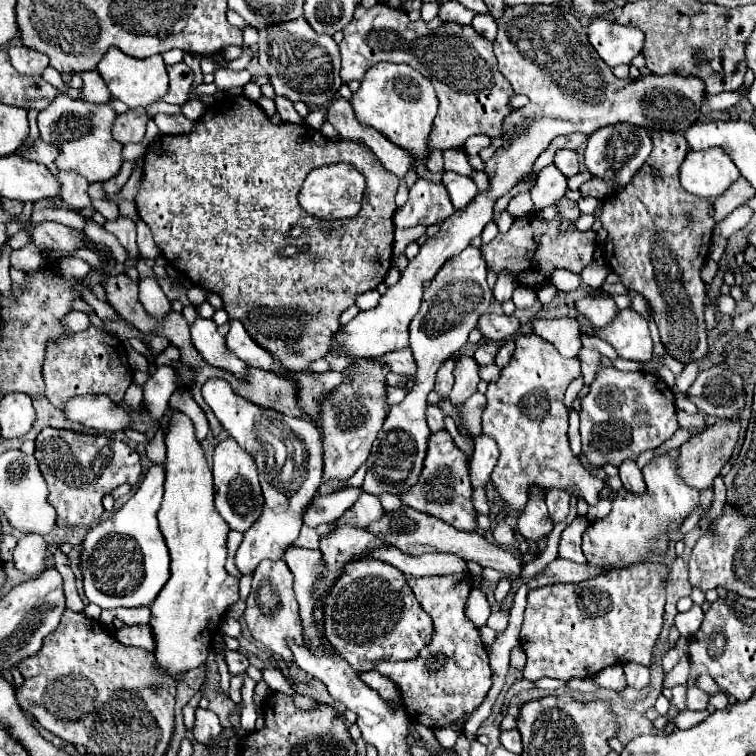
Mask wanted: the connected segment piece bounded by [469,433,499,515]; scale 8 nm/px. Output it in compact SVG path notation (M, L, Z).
M483 433L477 435L477 439L473 441L475 441L475 453L469 461L469 473L471 473L471 483L473 483L473 505L477 513L489 515L489 505L485 499L485 485L497 463L499 451L497 451L497 443Z

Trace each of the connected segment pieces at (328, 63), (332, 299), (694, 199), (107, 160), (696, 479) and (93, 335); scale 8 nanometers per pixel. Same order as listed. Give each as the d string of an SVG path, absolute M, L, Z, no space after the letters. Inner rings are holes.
M303 17L293 19L289 23L277 23L273 27L267 27L265 31L257 31L257 33L259 33L259 43L257 43L259 65L269 75L269 81L277 95L283 95L291 101L303 101L311 107L327 107L337 97L337 91L343 85L343 79L339 75L339 71L341 71L339 45L333 41L331 35L317 35L317 31L313 31L313 27L309 27L309 23L305 23Z
M227 95L219 101L215 101L211 107L207 107L205 115L195 121L191 133L187 133L187 135L161 135L147 147L145 165L143 165L143 179L141 179L141 187L135 195L135 205L137 205L137 211L139 211L141 219L151 229L153 239L155 239L157 247L161 249L163 257L179 273L183 273L193 285L197 285L205 291L217 293L223 299L223 309L227 311L229 319L239 319L243 323L245 331L249 333L249 337L259 347L269 351L269 355L285 371L299 373L299 371L307 371L313 361L323 359L327 353L333 353L333 335L337 335L337 331L341 329L339 315L355 303L357 295L361 295L365 291L371 291L371 289L377 289L379 283L385 279L387 271L391 267L391 255L393 255L393 233L395 233L393 215L397 211L397 205L395 205L397 187L399 187L397 175L387 171L371 151L363 149L355 141L331 141L331 139L323 137L319 131L315 131L313 127L305 125L305 123L299 123L299 125L295 125L295 123L277 123L275 125L275 123L271 123L271 119L265 115L265 111L257 103L253 103L253 101L249 101L247 97L241 97L241 95ZM331 163L349 163L357 171L361 171L361 175L367 181L365 193L363 193L363 207L351 219L335 219L335 221L315 219L315 217L307 215L297 203L297 193L299 193L305 177L309 175L309 171L313 171L317 167L323 167L323 165L331 165ZM289 245L307 247L307 251L297 253L293 257L275 255L279 249L285 249Z
M653 131L651 139L653 151L649 159L643 163L641 171L637 171L637 175L633 177L633 183L611 193L603 203L601 223L609 233L605 241L605 257L611 269L621 277L625 289L633 289L649 301L653 319L659 327L659 335L667 353L681 363L693 363L701 361L707 355L707 333L703 319L705 283L701 281L699 271L709 253L715 221L709 215L711 201L701 199L697 195L689 195L679 183L677 171L687 155L687 139L683 137L683 133Z
M63 93L47 109L39 113L37 125L39 125L41 139L53 143L59 149L57 167L61 167L63 171L73 171L77 175L83 175L89 183L95 183L95 181L103 183L115 177L123 163L123 157L121 157L123 145L111 137L111 127L115 117L117 113L111 109L111 105L75 101Z
M717 419L713 427L707 427L703 433L691 437L687 443L679 447L677 467L681 479L685 479L685 483L689 483L689 487L693 489L709 487L713 479L719 475L719 471L723 469L723 465L729 461L737 437L739 437L739 421L721 421L721 419Z
M89 325L81 333L69 333L55 341L49 341L43 365L43 379L45 379L45 397L51 401L51 405L59 409L63 409L69 397L87 393L109 395L113 403L121 403L125 389L133 383L123 343L115 335L105 333L103 329L97 329L93 325Z

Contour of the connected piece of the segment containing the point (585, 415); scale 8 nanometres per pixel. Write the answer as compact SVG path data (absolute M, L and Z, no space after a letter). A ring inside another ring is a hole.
M611 365L599 367L589 393L581 399L579 417L583 453L593 467L603 467L607 463L619 467L625 459L637 461L643 451L659 447L679 429L675 395L669 389L667 399L667 385L657 375L619 371Z

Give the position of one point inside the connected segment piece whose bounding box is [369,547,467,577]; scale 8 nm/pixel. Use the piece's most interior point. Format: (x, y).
(433, 564)

